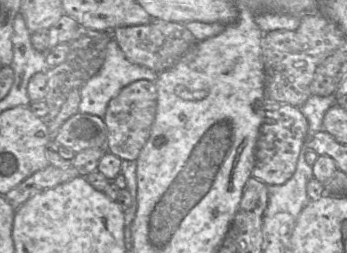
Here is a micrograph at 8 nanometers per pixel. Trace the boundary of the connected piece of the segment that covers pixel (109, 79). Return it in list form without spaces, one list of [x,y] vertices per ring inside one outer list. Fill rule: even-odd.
[[[111,36],[102,66],[80,88],[79,112],[103,118],[109,101],[125,86],[140,79],[154,82],[157,75],[147,67],[130,62]]]

